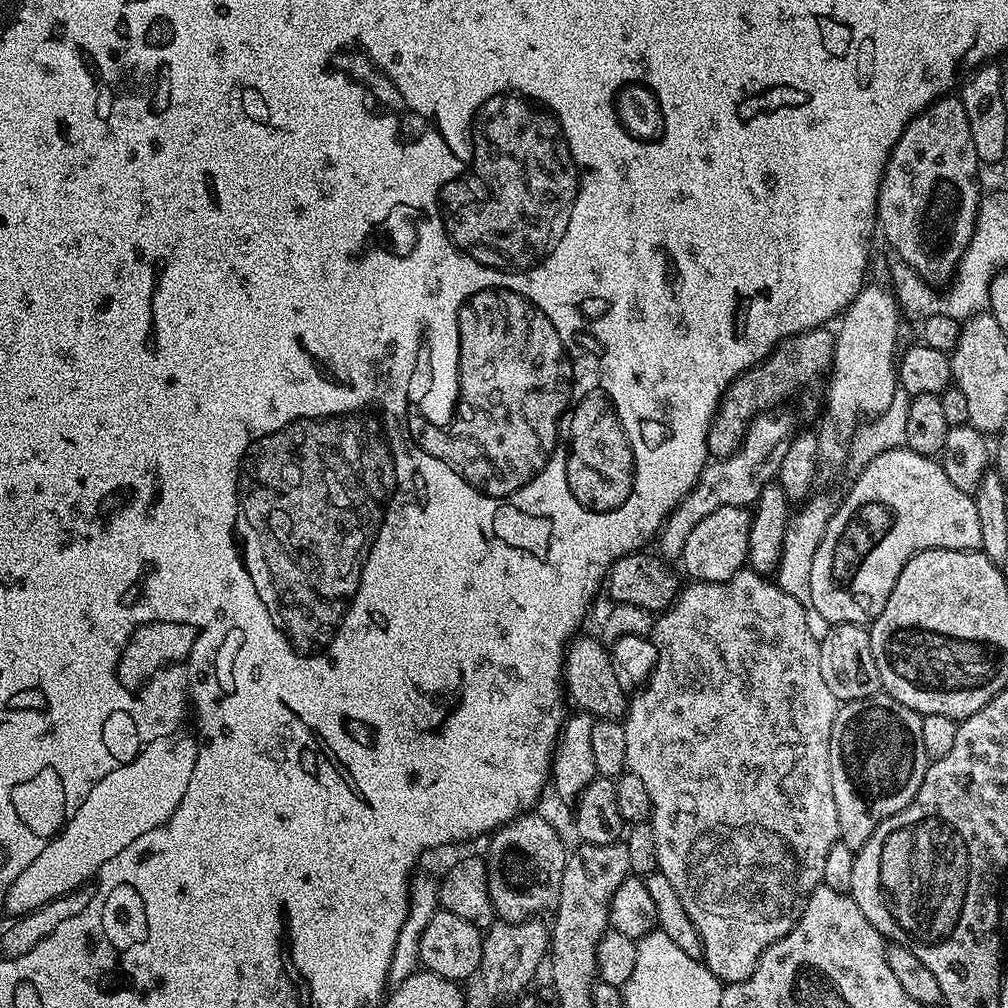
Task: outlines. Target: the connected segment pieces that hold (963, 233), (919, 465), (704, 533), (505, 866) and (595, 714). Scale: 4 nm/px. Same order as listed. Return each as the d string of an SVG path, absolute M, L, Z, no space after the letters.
M956 94L941 96L929 108L923 108L904 128L902 138L898 138L886 162L876 199L879 231L884 231L883 239L899 251L906 265L933 286L947 285L953 279L971 241L982 197L976 181L980 171L982 165L974 150L974 138L970 138L966 106L962 106Z
M901 446L878 454L878 458L874 458L866 467L859 469L857 476L860 477L853 482L848 497L842 502L839 501L836 513L830 518L830 522L826 526L826 534L818 546L818 554L814 554L814 562L806 569L806 576L808 576L807 603L814 605L818 609L818 614L822 614L822 618L828 620L829 625L871 625L872 621L878 618L878 614L882 614L882 606L886 606L886 598L890 598L890 590L894 590L894 582L898 582L898 574L902 574L902 566L906 566L906 562L910 562L910 558L914 558L914 554L935 548L971 552L979 549L982 542L981 523L978 522L977 507L973 497L969 493L958 490L958 486L954 486L954 482L950 482L950 478L946 478L946 470L941 466L939 459L923 456L908 447Z
M722 506L722 510L714 510L714 514L702 518L702 522L690 530L690 538L686 538L682 557L682 565L692 575L691 579L705 584L717 584L726 582L734 573L741 571L748 558L751 521L749 509L738 506Z
M521 814L516 817L515 820L511 820L508 824L503 824L501 828L496 829L491 833L490 839L492 840L488 844L488 852L486 851L486 863L488 865L488 889L490 890L490 902L494 906L497 917L501 921L510 924L519 924L522 920L531 920L537 914L544 914L540 912L551 913L556 907L558 902L558 894L560 893L560 887L562 886L562 874L564 873L564 867L568 861L570 855L569 849L564 849L564 840L556 833L556 828L547 820L544 816L528 816L532 814Z
M577 635L564 654L562 684L566 689L567 699L571 703L573 700L579 711L588 712L596 720L623 721L628 715L630 696L618 683L618 674L614 674L611 651L599 639L596 641L594 637L584 635Z

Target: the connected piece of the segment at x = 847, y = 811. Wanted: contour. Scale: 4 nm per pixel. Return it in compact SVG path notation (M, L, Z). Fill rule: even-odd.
M877 694L861 700L849 700L837 707L834 726L830 730L830 786L834 786L834 806L838 806L839 843L846 845L851 852L857 853L862 846L866 846L870 834L874 834L874 830L878 830L880 823L886 818L898 814L898 810L910 806L910 802L918 794L918 790L922 786L922 778L926 774L930 763L926 754L926 746L922 746L923 721L924 717L919 712L910 710L910 706L902 706L902 702L898 702L887 694Z

